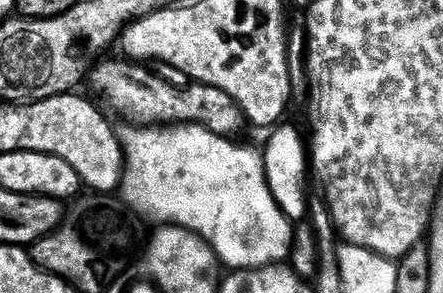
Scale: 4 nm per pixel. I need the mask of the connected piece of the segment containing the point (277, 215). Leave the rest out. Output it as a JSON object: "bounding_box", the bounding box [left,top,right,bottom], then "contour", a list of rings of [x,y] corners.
{"bounding_box":[120,124,294,271],"contour":[[[150,124],[146,130],[126,130],[120,134],[120,143],[124,155],[124,169],[121,171],[120,193],[122,192],[121,201],[127,207],[131,206],[138,214],[147,214],[150,218],[156,218],[160,224],[171,224],[183,226],[186,230],[193,231],[205,239],[206,243],[213,248],[214,254],[218,257],[219,263],[231,271],[236,270],[254,270],[257,266],[266,266],[269,264],[278,264],[290,257],[290,246],[294,243],[294,226],[289,218],[280,212],[276,200],[272,200],[272,192],[268,188],[266,179],[266,170],[262,166],[262,154],[259,151],[249,150],[246,146],[237,146],[237,141],[222,138],[219,134],[208,132],[208,128],[196,126],[193,124]]]}

